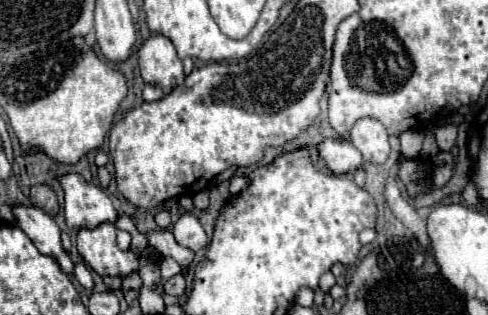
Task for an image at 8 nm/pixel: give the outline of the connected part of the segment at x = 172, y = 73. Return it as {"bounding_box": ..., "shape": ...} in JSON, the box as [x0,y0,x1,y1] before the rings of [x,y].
{"bounding_box":[139,33,185,89],"shape":[[[153,33],[139,49],[139,69],[145,83],[171,89],[179,87],[185,79],[181,59],[169,39]]]}

